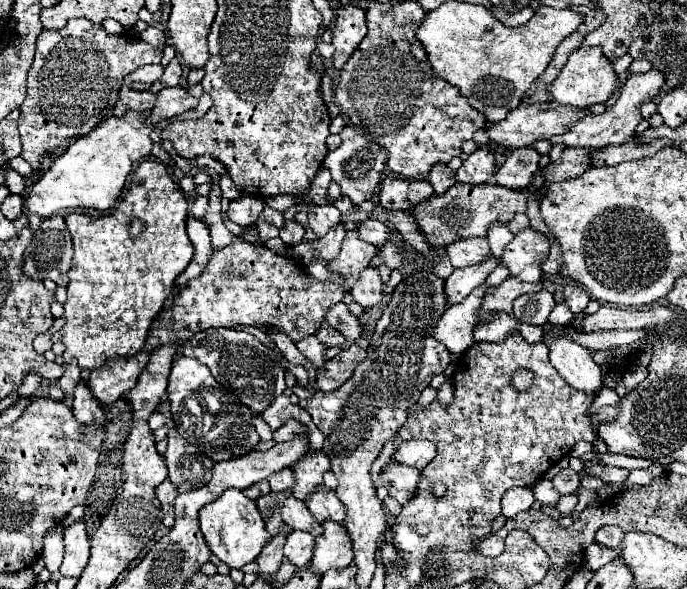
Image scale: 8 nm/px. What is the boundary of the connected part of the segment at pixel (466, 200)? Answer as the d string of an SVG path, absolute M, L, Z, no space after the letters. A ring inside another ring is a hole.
M456 183L450 191L426 199L412 211L412 215L416 217L420 229L426 233L428 243L438 247L446 245L446 241L454 241L454 237L486 237L486 231L494 221L508 223L514 213L524 213L526 197L528 189L522 189L522 193L514 193L512 189L502 189L500 185Z

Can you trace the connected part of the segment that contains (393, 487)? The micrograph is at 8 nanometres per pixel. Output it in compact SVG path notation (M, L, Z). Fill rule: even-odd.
M392 463L392 465L384 467L380 479L382 479L382 485L388 489L388 493L400 505L406 505L418 491L420 471L414 467L408 467L408 465Z

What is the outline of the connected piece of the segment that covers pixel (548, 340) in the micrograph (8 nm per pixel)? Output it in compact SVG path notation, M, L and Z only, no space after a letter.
M544 335L544 343L550 349L550 363L570 387L588 395L600 393L602 369L592 361L588 349L566 337L552 335Z

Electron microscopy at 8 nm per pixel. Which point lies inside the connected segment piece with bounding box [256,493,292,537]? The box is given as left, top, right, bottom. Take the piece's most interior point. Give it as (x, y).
(269, 506)

